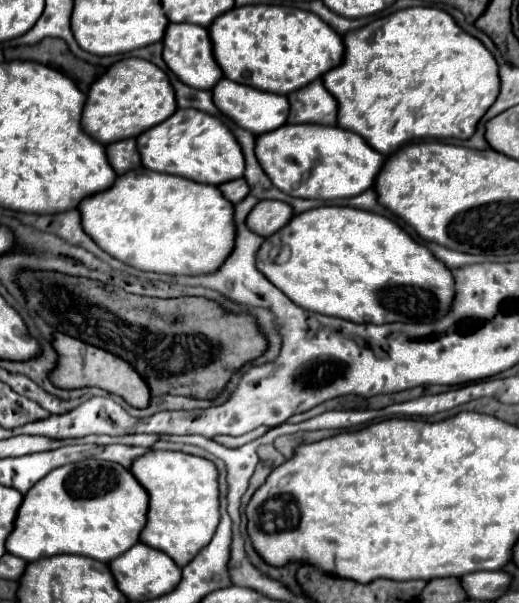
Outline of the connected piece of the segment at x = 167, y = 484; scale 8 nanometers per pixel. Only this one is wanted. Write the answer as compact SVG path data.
M153 450L153 452L137 458L131 466L131 472L139 480L139 484L149 492L149 514L147 514L149 518L147 518L147 526L141 534L141 542L169 554L181 568L187 566L187 562L191 562L197 556L197 550L201 550L209 544L209 538L213 538L213 530L217 530L217 522L221 520L219 472L217 472L215 464L207 458L199 458L199 456L183 454L183 452Z

